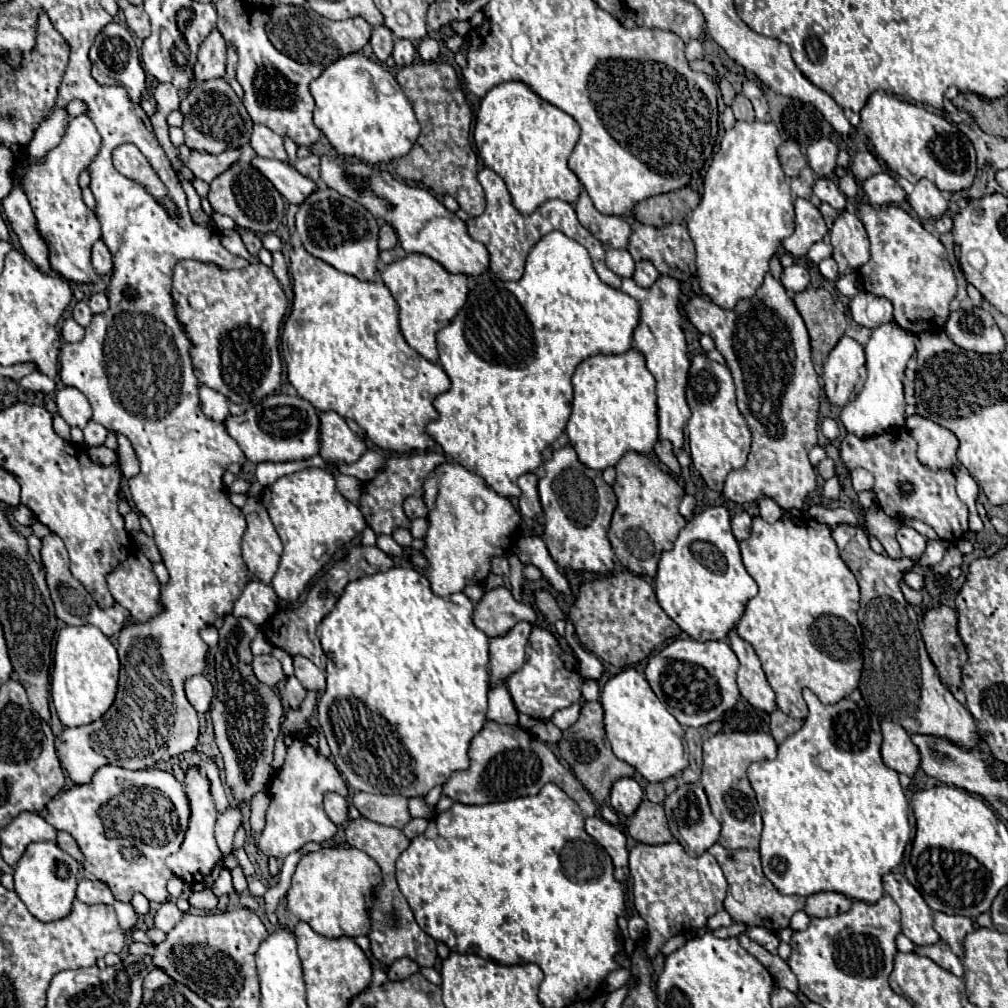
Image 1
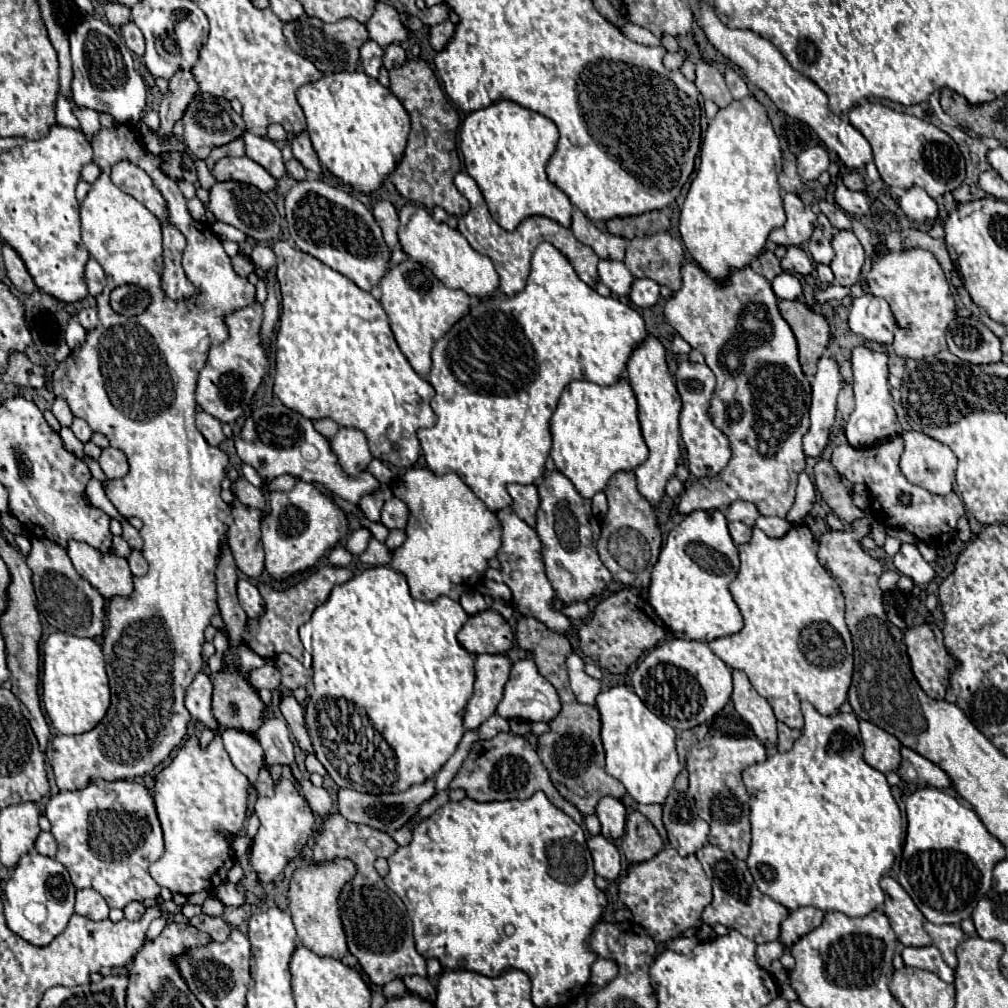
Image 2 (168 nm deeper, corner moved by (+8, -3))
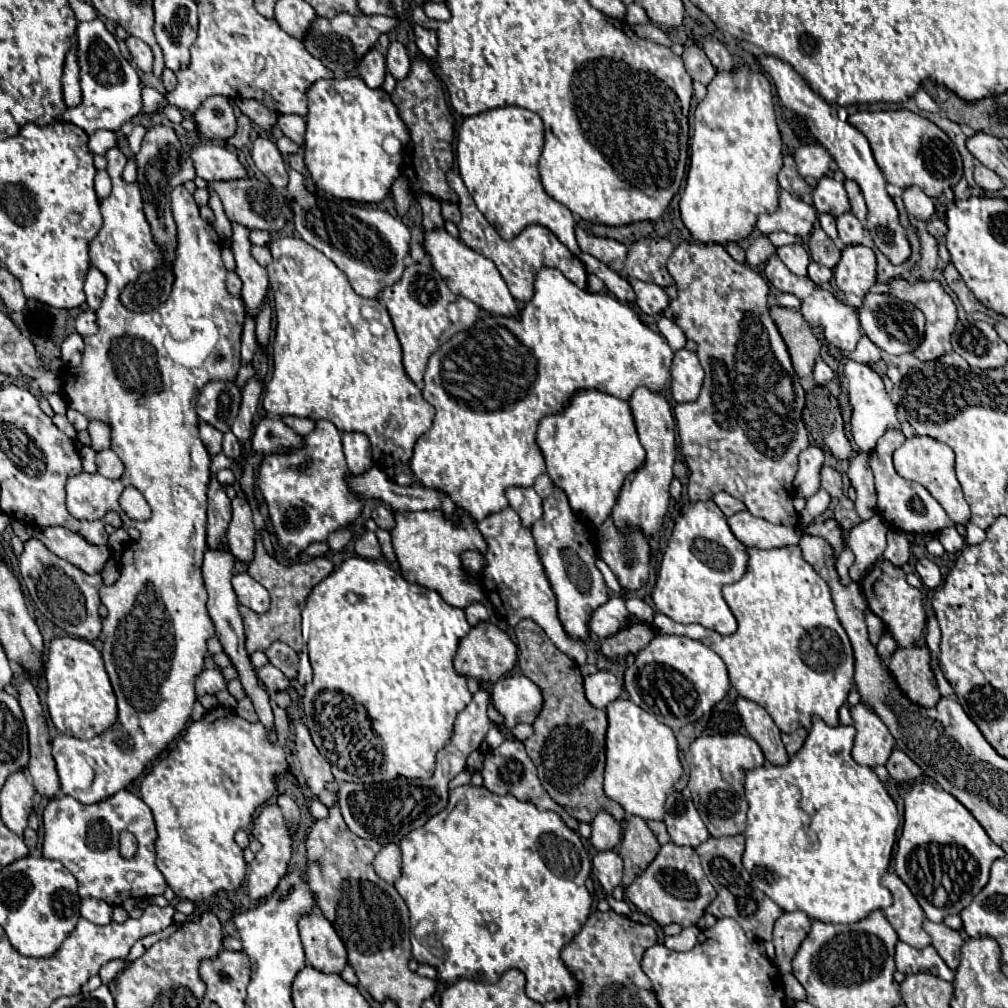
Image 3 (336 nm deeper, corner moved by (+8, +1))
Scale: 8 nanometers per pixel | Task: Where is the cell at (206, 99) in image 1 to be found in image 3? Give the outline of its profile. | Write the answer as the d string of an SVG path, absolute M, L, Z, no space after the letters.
M209 97L195 113L195 123L205 139L227 141L235 135L237 119L233 113L233 103L227 97Z

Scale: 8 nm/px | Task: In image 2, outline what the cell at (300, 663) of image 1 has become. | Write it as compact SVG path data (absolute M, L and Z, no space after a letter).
M281 653L277 659L275 659L275 665L279 667L283 679L281 683L287 687L287 689L297 689L297 687L307 687L307 683L311 681L311 675L309 671L303 667L301 661L297 661L295 657L287 655L287 653Z

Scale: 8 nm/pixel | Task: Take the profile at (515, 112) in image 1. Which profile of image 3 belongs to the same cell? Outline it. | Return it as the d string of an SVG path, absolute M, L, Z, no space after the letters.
M501 107L501 109L491 109L473 117L467 117L459 129L457 135L457 163L459 163L459 175L465 183L465 187L469 189L471 197L477 203L477 209L485 215L485 219L495 227L495 231L503 237L503 239L513 239L517 237L525 227L529 225L543 225L547 227L551 233L555 233L555 237L573 253L573 255L581 255L583 251L577 247L575 243L575 221L571 211L557 203L555 199L551 199L539 179L539 171L537 171L537 163L541 157L541 149L543 149L543 123L541 119L527 109L521 107Z

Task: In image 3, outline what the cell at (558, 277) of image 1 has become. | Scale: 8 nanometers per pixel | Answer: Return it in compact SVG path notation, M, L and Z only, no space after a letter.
M541 269L537 273L537 279L535 279L535 295L533 299L521 309L521 315L519 319L511 319L511 317L495 317L495 315L489 315L487 311L481 311L479 315L479 321L469 329L469 331L461 331L457 333L455 337L451 337L449 343L441 345L429 359L429 365L427 365L427 371L425 371L425 377L423 377L423 399L427 403L431 403L435 407L435 419L433 419L433 425L429 429L429 433L423 433L417 443L415 443L415 453L411 457L411 471L417 479L419 485L423 487L431 487L431 489L439 489L443 491L447 497L453 499L453 503L463 509L465 513L469 513L469 517L473 521L481 521L485 519L485 515L491 515L493 511L501 511L507 507L507 497L505 497L505 489L507 487L531 487L535 477L539 477L541 473L545 473L545 459L541 459L541 451L537 451L537 443L535 443L535 433L537 433L537 425L543 417L547 415L553 415L553 413L561 413L563 407L569 403L569 399L581 391L581 389L597 389L597 391L603 391L603 393L609 393L617 399L623 399L623 401L629 401L631 399L631 393L637 389L637 387L647 387L655 393L661 393L669 381L669 375L671 375L671 363L673 363L673 351L671 347L667 345L667 341L651 331L647 325L643 325L637 317L637 313L619 303L613 295L607 295L607 293L589 293L589 291L583 291L579 289L577 285L569 283L569 279L565 279L557 269Z

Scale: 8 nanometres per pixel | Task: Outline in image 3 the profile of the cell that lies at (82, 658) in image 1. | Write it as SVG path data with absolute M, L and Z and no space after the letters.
M55 637L47 651L45 679L49 715L61 733L91 739L117 721L117 699L103 657L89 641L79 637Z

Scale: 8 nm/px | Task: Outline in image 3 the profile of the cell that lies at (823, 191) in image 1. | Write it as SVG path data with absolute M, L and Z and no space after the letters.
M845 213L837 219L837 229L839 229L839 239L843 245L859 245L865 241L865 229L859 223L859 219L853 219L853 215Z

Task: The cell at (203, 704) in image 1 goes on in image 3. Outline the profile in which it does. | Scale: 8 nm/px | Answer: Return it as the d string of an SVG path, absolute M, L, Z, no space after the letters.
M203 669L201 675L195 681L195 691L197 691L199 697L201 695L207 695L207 693L215 695L215 693L223 691L225 687L227 687L227 683L223 679L221 669Z

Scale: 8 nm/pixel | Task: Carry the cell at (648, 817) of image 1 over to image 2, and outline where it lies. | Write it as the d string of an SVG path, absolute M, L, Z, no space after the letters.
M631 811L625 823L625 835L621 843L621 851L625 853L629 863L639 863L651 859L663 849L663 839L653 823L639 811Z

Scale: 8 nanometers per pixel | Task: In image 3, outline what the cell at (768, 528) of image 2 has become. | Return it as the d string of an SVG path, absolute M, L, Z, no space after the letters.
M739 511L729 517L733 535L745 545L755 549L775 549L797 545L801 533L795 527L773 525L761 517L753 517L749 511Z

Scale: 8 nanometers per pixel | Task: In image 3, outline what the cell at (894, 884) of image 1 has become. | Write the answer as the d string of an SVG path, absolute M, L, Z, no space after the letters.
M885 873L881 877L881 885L887 887L893 895L893 905L887 907L883 915L893 925L899 939L915 949L923 949L931 945L931 937L923 931L925 913L919 907L913 893L909 891L909 887L895 873Z

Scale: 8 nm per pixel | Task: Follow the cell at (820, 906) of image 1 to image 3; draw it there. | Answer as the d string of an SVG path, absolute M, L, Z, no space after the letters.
M803 911L783 913L773 925L773 945L775 945L775 965L781 975L791 973L791 959L797 953L799 945L807 937L811 919Z

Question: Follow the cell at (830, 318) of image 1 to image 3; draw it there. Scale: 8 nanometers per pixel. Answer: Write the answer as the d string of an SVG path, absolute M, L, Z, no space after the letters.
M771 305L769 315L775 321L775 325L787 345L787 351L789 351L797 377L799 379L811 377L813 363L821 351L821 343L815 337L813 329L805 323L805 319L801 319L801 313L793 311L793 309Z

